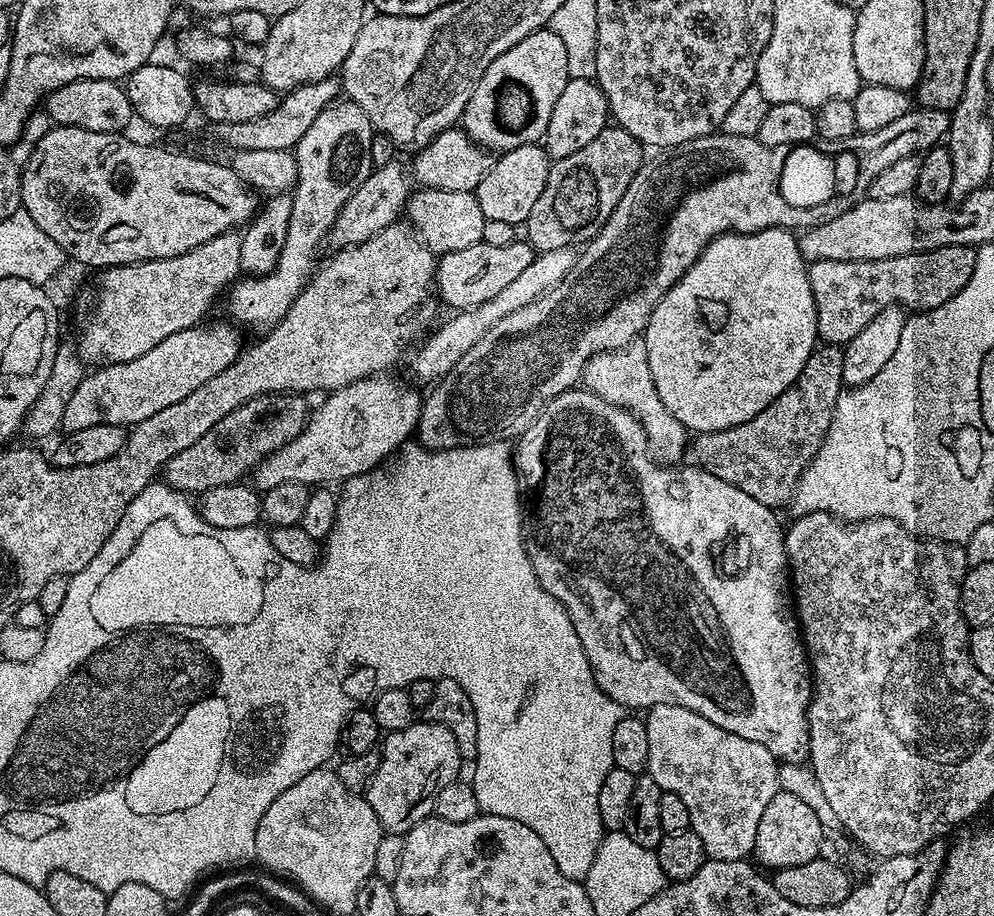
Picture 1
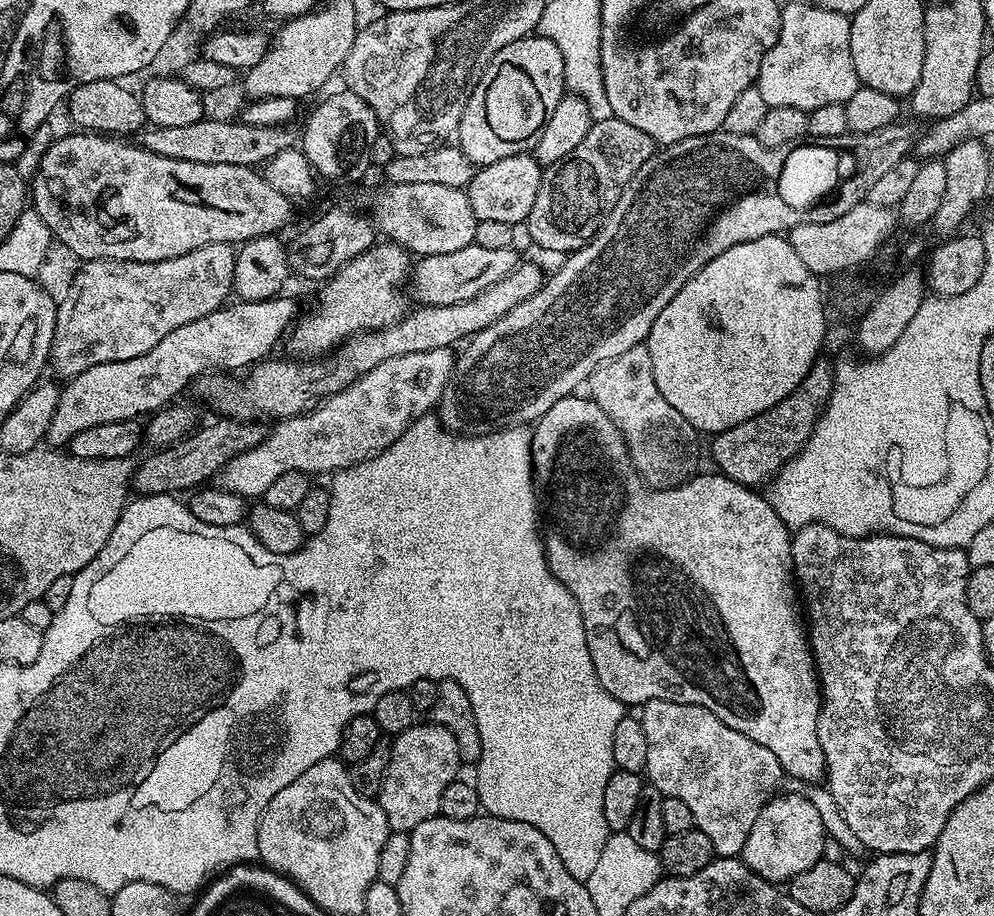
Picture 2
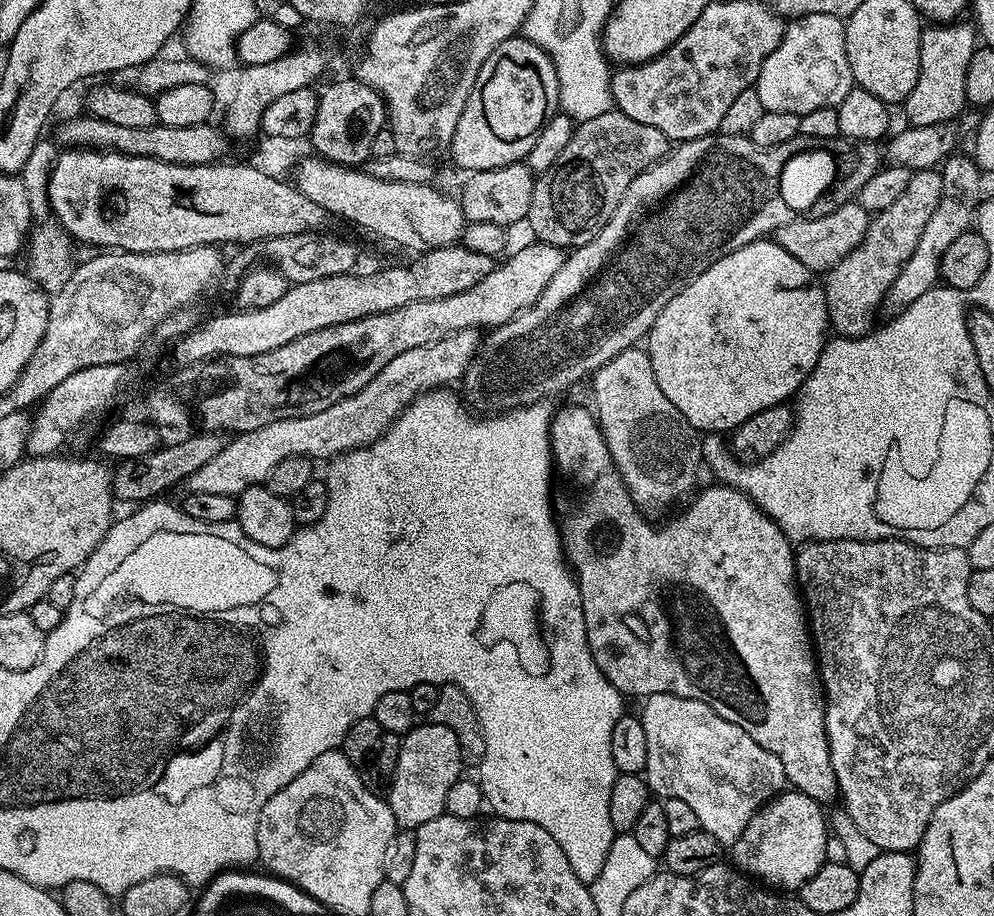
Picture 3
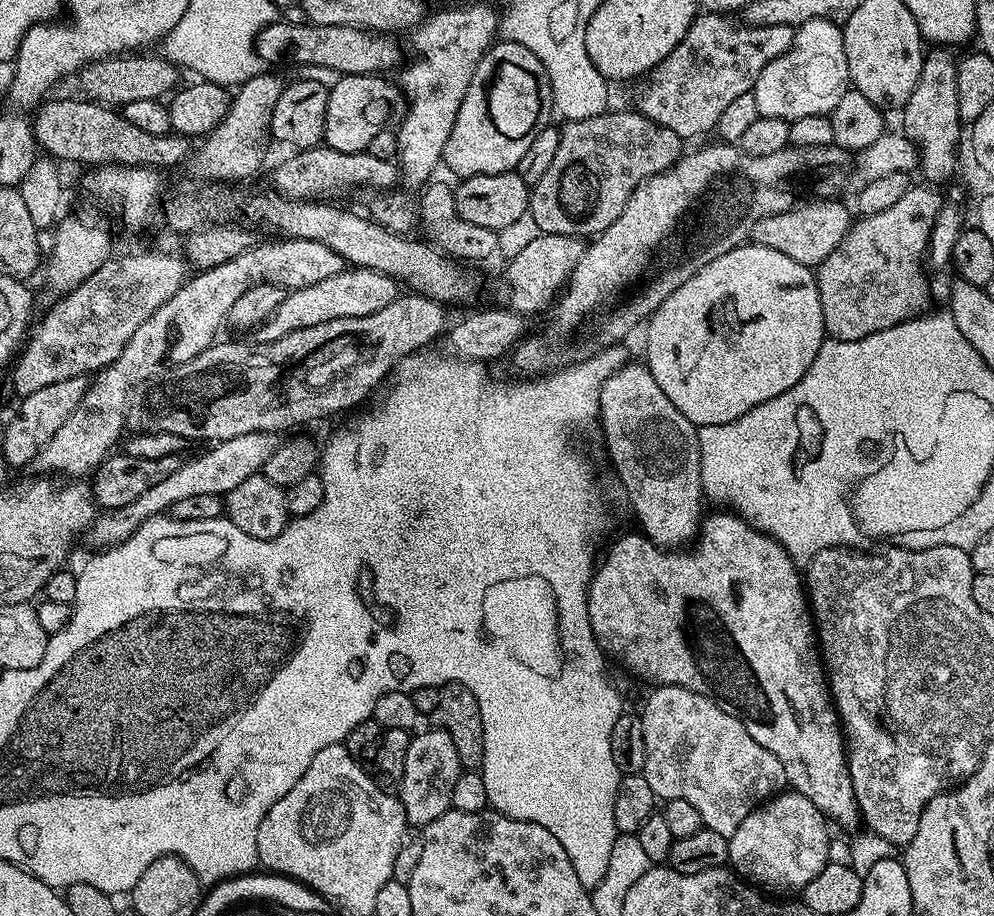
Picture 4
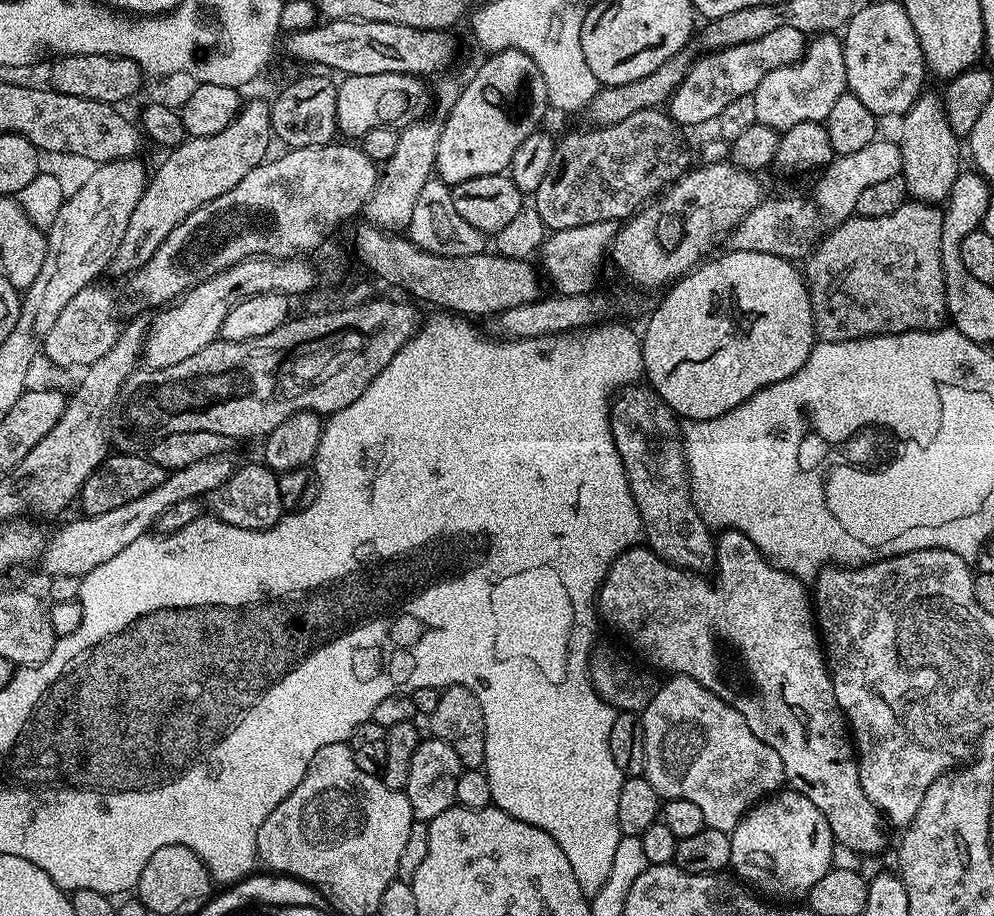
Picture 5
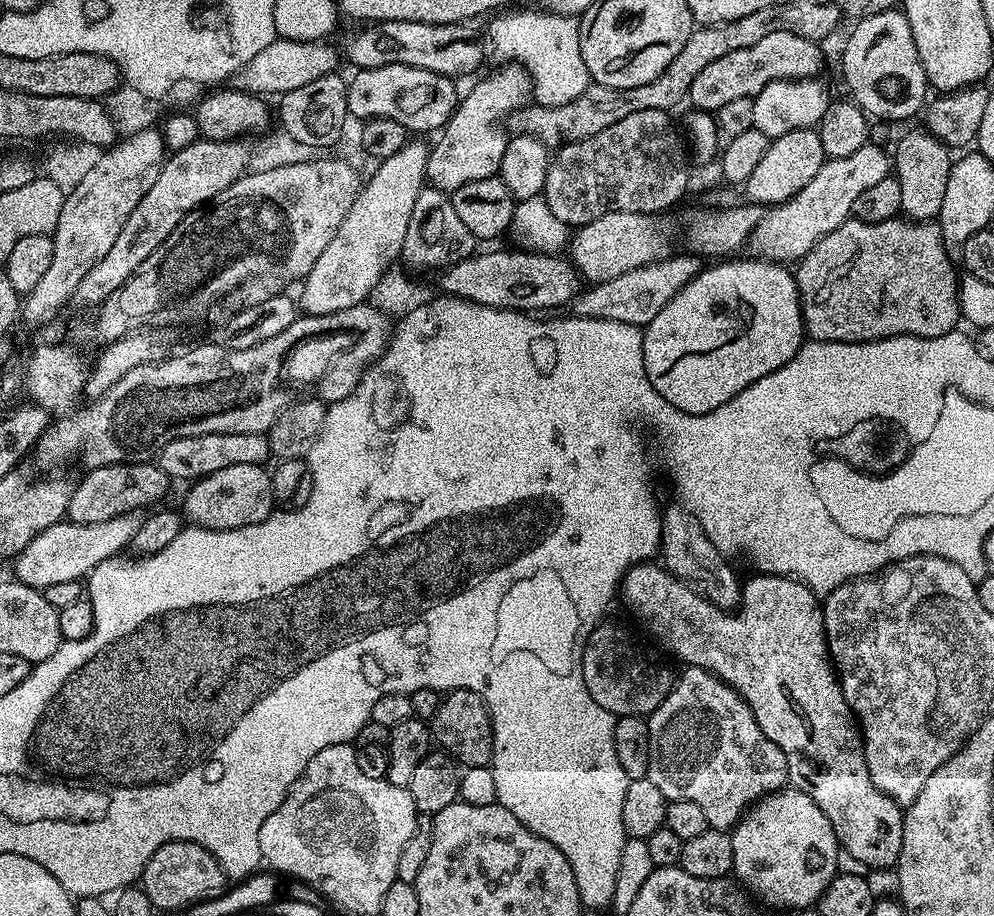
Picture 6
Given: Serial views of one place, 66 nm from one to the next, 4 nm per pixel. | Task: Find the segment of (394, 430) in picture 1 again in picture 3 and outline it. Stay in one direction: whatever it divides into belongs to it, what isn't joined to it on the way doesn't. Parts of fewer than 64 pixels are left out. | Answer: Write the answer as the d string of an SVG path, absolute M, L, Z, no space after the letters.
M477 329L452 332L438 342L398 354L398 358L386 362L386 366L382 366L382 370L378 370L378 374L374 374L372 381L362 386L358 394L350 394L350 398L342 398L342 402L334 402L334 406L326 406L326 410L318 410L318 414L282 418L278 422L270 422L270 426L235 435L214 458L210 458L210 462L206 462L206 466L190 474L186 482L187 491L239 498L250 486L264 484L271 471L287 459L305 457L328 462L342 452L371 446L417 396L443 389L451 385L448 384L451 380L459 381L476 359L481 343L482 336Z

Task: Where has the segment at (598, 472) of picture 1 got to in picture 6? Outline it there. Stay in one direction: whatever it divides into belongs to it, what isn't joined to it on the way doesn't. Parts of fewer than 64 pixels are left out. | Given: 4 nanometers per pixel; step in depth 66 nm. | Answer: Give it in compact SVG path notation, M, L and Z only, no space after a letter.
M645 562L632 565L632 569L624 575L622 600L623 596L625 602L628 603L629 610L648 627L649 634L656 636L657 642L666 651L673 652L681 660L681 665L690 668L705 668L707 672L713 672L720 680L725 680L744 699L750 706L758 726L762 726L762 734L766 734L766 738L770 738L770 742L774 742L774 746L778 746L778 750L782 750L782 754L786 758L786 766L788 767L788 784L793 788L797 788L802 794L814 798L818 810L822 810L822 814L826 814L826 818L834 830L837 845L840 848L850 850L853 858L866 862L869 870L874 868L895 868L902 850L904 808L895 804L886 794L882 794L882 790L878 790L878 786L874 786L874 782L870 778L870 770L866 766L866 758L864 757L864 738L860 734L859 723L852 714L851 706L846 702L843 690L840 689L839 679L828 654L828 642L824 639L824 610L816 593L807 588L805 584L800 584L797 580L791 580L788 576L752 574L749 580L745 579L743 581L738 607L735 610L729 610L711 604L692 585L673 576L671 572L665 570L659 563Z

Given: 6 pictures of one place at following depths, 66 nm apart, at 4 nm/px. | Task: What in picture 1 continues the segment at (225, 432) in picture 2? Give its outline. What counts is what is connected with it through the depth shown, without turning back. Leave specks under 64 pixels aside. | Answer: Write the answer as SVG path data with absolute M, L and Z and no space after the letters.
M273 394L258 396L235 408L226 414L226 418L214 422L212 429L202 434L194 446L182 450L182 454L174 454L174 458L166 462L163 483L185 494L199 494L214 490L214 486L241 483L247 472L248 475L255 473L266 457L286 446L286 442L298 438L310 415L310 407L304 400L307 399L300 394Z

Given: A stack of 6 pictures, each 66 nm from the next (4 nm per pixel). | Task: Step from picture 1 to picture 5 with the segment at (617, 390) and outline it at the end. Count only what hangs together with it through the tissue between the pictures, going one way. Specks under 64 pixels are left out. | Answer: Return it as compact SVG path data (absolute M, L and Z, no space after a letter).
M629 386L611 401L610 419L616 452L622 458L630 492L638 506L640 520L644 524L643 539L647 547L651 548L655 556L661 556L667 564L673 564L675 568L707 573L716 562L716 543L713 533L692 504L692 488L688 484L688 463L684 457L682 424L676 413L664 404L663 398L657 392L653 392L651 387Z

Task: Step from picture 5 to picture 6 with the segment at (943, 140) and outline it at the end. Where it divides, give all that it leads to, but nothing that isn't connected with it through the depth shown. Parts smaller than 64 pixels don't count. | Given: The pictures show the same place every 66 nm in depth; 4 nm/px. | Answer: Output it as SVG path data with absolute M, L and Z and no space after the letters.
M926 130L919 131L906 133L896 144L896 156L894 152L894 175L898 186L902 186L900 210L910 220L935 221L942 210L942 197L946 194L954 156L948 145Z

